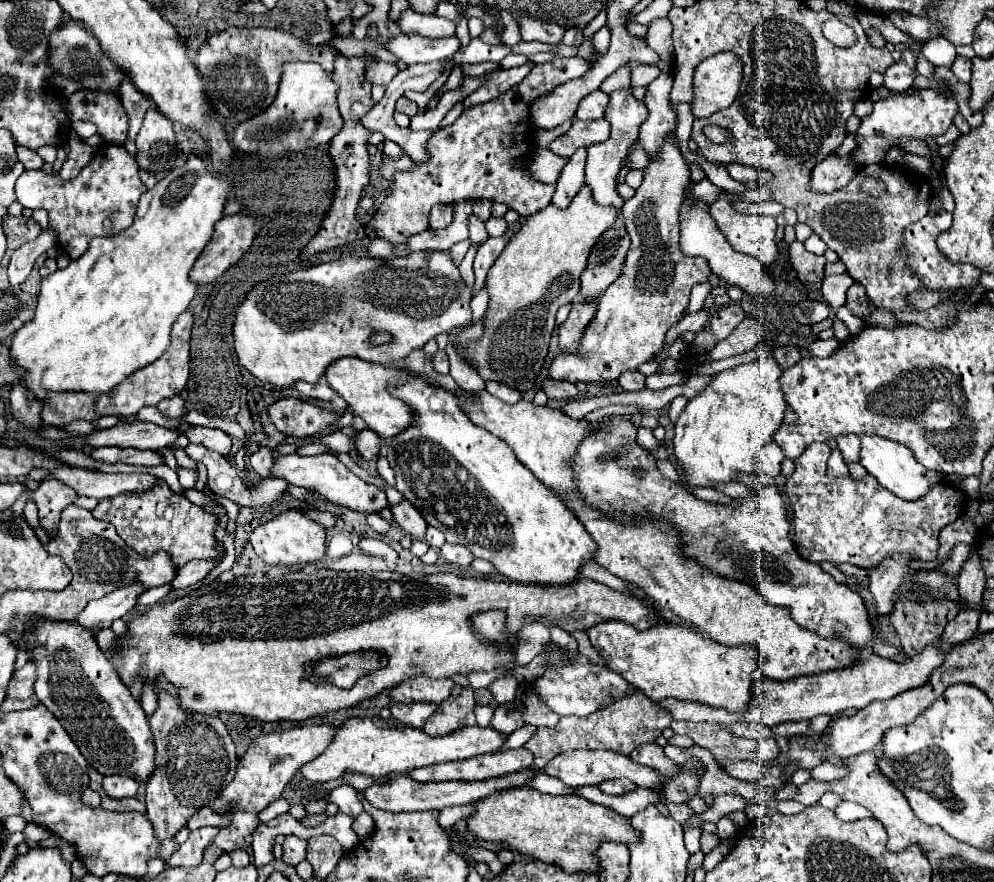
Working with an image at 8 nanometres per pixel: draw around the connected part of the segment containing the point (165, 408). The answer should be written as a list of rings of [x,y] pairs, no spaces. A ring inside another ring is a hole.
[[[181,395],[165,399],[159,403],[159,413],[167,419],[181,419],[187,415],[187,401]]]

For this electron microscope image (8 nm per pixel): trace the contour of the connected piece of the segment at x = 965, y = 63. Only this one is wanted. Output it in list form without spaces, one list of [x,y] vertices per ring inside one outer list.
[[[957,57],[953,67],[951,67],[951,71],[955,73],[957,79],[969,79],[969,75],[971,75],[969,73],[971,71],[971,61],[967,57]]]

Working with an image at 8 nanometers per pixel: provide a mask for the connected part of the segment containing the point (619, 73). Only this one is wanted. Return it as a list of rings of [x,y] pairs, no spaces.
[[[623,65],[623,67],[619,67],[611,77],[607,77],[607,79],[603,81],[601,91],[611,93],[611,91],[615,91],[615,89],[631,89],[629,79],[631,79],[631,67],[629,67],[629,65]]]

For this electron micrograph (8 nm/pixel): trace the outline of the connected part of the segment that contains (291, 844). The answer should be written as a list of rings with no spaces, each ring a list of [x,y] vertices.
[[[287,837],[283,843],[283,861],[297,865],[299,861],[305,859],[305,849],[307,849],[307,841],[297,837]]]

